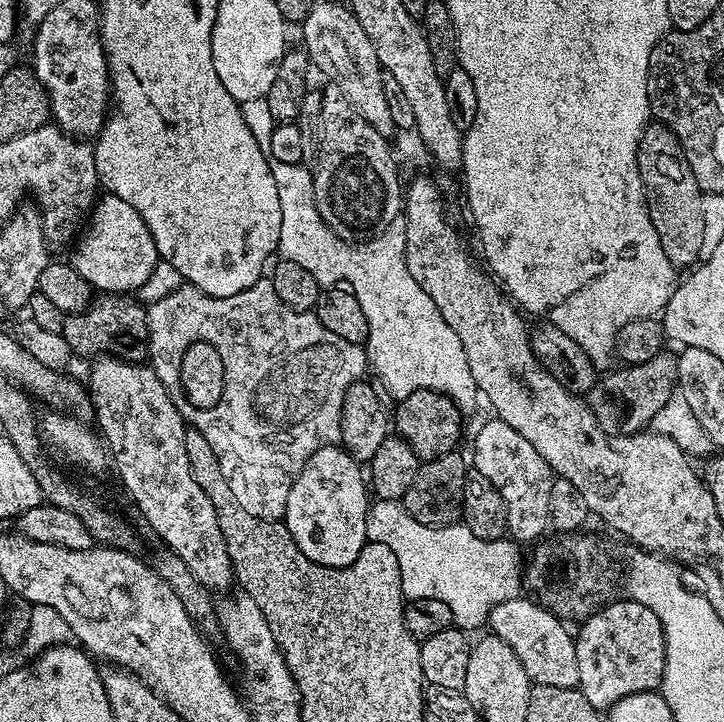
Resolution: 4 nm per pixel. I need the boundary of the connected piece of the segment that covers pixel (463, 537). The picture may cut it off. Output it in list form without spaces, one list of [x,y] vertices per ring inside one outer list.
[[[376,500],[369,507],[366,534],[369,541],[382,542],[382,546],[390,546],[390,550],[394,550],[394,558],[398,558],[398,570],[402,578],[405,601],[438,598],[438,602],[446,602],[446,606],[450,606],[452,611],[455,627],[461,630],[480,627],[483,629],[488,623],[488,615],[494,606],[521,595],[521,545],[511,538],[483,540],[478,538],[478,534],[474,534],[474,530],[470,530],[463,522],[439,526],[423,524],[415,520],[399,500]]]

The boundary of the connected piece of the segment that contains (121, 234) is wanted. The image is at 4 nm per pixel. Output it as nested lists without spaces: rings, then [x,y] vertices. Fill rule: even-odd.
[[[108,193],[101,195],[93,205],[77,242],[73,267],[95,291],[104,294],[123,295],[139,291],[160,259],[153,235],[138,210],[130,202]]]

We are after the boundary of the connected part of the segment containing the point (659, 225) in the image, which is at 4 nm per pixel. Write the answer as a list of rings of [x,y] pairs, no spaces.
[[[652,122],[644,129],[638,148],[637,171],[642,178],[652,230],[658,234],[662,250],[666,250],[666,258],[670,258],[678,270],[695,265],[705,251],[704,231],[708,228],[704,221],[706,196],[700,191],[694,170],[690,170],[690,162],[685,158],[680,140],[664,124]]]

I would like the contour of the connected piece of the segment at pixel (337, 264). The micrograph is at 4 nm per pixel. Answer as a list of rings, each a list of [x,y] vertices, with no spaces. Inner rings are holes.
[[[272,160],[271,165],[274,183],[278,185],[278,203],[282,206],[279,255],[285,260],[300,264],[302,270],[311,274],[321,286],[345,284],[355,294],[358,298],[358,306],[362,306],[362,314],[366,314],[366,326],[368,327],[366,351],[371,375],[374,374],[380,379],[379,387],[385,393],[388,391],[393,396],[393,401],[396,402],[414,394],[414,390],[432,388],[436,392],[449,396],[460,407],[461,413],[468,414],[468,411],[476,404],[476,396],[478,400],[474,374],[470,374],[470,362],[466,358],[466,350],[458,334],[450,330],[446,318],[442,318],[430,294],[422,290],[420,282],[414,278],[414,274],[410,274],[406,266],[406,230],[403,219],[397,218],[387,230],[363,242],[341,240],[316,212],[316,195],[312,189],[313,173],[307,172],[304,164]]]

